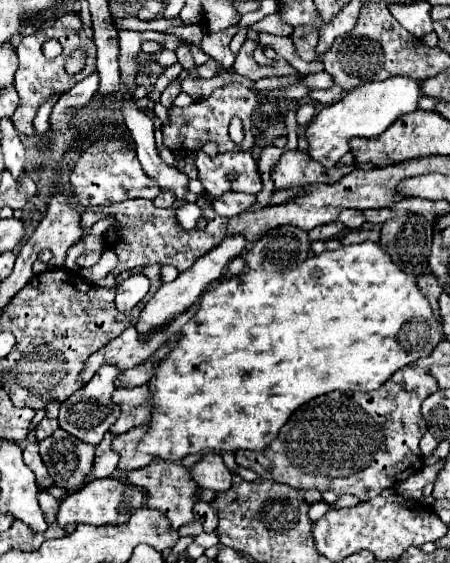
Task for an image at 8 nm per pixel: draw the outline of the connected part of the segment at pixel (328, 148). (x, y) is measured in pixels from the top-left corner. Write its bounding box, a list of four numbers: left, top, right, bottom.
[306,77,422,167]

